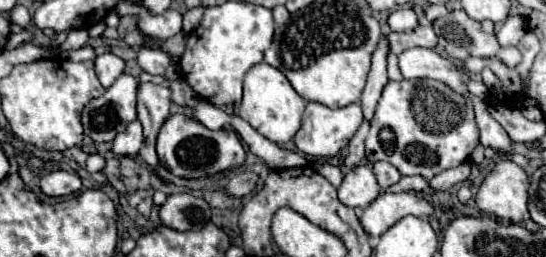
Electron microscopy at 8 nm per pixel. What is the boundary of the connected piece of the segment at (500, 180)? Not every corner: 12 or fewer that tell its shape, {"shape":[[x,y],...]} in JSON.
{"shape":[[503,159],[485,175],[477,209],[501,223],[521,223],[527,173]]}

